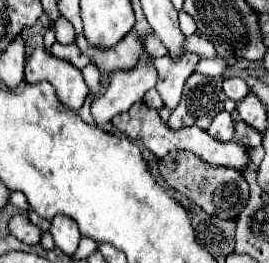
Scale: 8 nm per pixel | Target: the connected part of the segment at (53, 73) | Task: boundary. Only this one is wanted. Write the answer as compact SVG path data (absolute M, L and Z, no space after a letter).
M36 48L30 54L24 76L28 82L48 80L56 88L58 100L72 110L78 110L88 96L88 86L82 78L82 72L70 62L48 54L44 48Z

